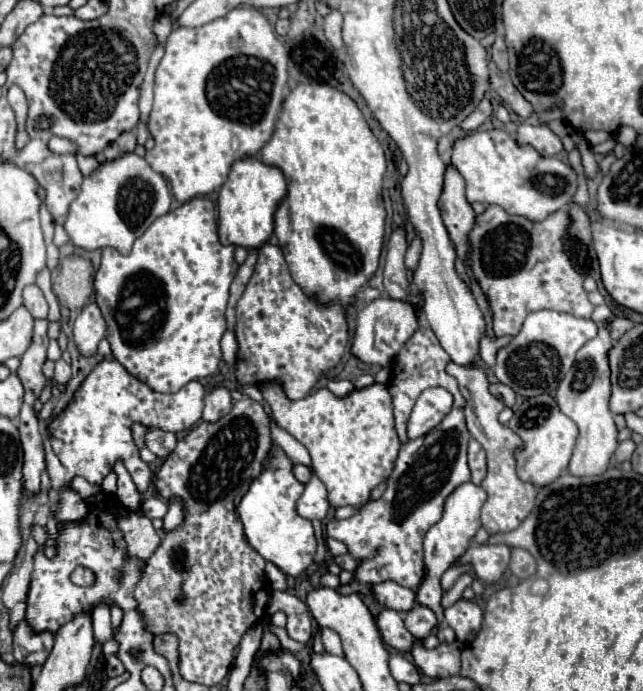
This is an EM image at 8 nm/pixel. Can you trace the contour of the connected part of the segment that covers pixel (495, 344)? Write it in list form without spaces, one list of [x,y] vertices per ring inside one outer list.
[[[504,336],[504,338],[484,338],[484,342],[480,342],[480,358],[488,364],[488,366],[494,366],[496,362],[496,352],[506,346],[512,338],[510,336]]]

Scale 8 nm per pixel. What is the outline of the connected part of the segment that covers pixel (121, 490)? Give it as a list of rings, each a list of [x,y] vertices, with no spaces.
[[[118,460],[118,462],[114,464],[114,472],[118,474],[116,491],[117,498],[129,510],[137,510],[139,504],[141,504],[141,497],[136,490],[135,484],[132,482],[131,477],[128,476],[128,470],[124,468],[122,460]]]

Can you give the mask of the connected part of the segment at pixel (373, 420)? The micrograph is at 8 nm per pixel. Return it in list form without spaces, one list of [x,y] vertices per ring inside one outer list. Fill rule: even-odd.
[[[278,382],[260,386],[260,392],[272,406],[278,426],[308,448],[312,470],[324,482],[332,506],[366,504],[372,488],[392,474],[398,456],[398,434],[394,432],[392,396],[384,384],[354,390],[346,398],[336,398],[322,388],[296,402],[286,398]]]

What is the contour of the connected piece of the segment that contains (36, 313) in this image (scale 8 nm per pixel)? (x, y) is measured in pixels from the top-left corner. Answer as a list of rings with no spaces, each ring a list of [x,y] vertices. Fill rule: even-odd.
[[[32,284],[24,290],[24,306],[32,314],[32,318],[46,318],[48,316],[48,304],[44,300],[42,290]]]

